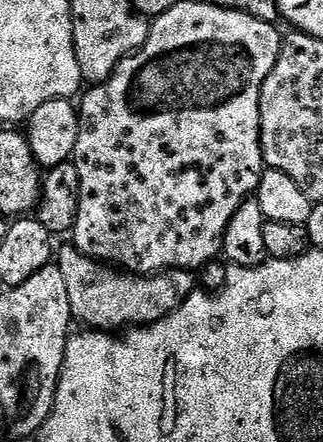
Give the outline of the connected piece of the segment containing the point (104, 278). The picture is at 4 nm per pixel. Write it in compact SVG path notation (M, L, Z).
M72 244L57 247L56 265L60 273L64 275L64 285L68 288L68 304L70 305L70 317L83 323L83 327L103 332L122 332L127 328L136 326L148 326L151 322L158 322L164 316L168 316L179 306L188 295L196 289L195 275L188 270L164 270L157 274L131 274L123 272L105 262L97 262L94 258L81 254Z

